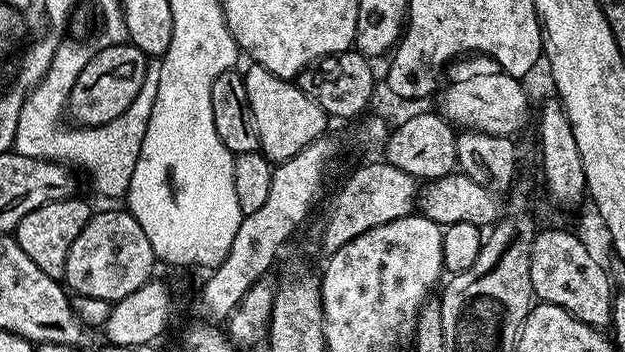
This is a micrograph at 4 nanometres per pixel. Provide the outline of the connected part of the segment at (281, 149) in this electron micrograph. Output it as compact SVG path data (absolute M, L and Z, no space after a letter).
M251 64L249 68L250 70L245 70L244 73L244 87L248 91L248 103L252 107L252 119L256 119L258 148L269 161L281 163L292 159L292 155L304 151L304 147L308 147L327 132L328 116L307 90L305 93L304 90L297 89L293 80L272 75L267 69L259 65Z

